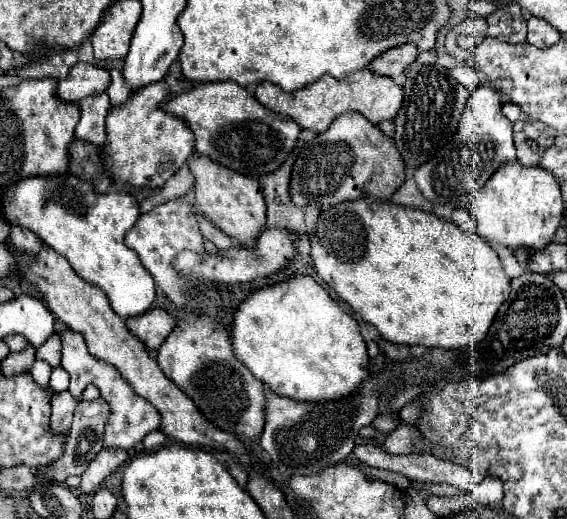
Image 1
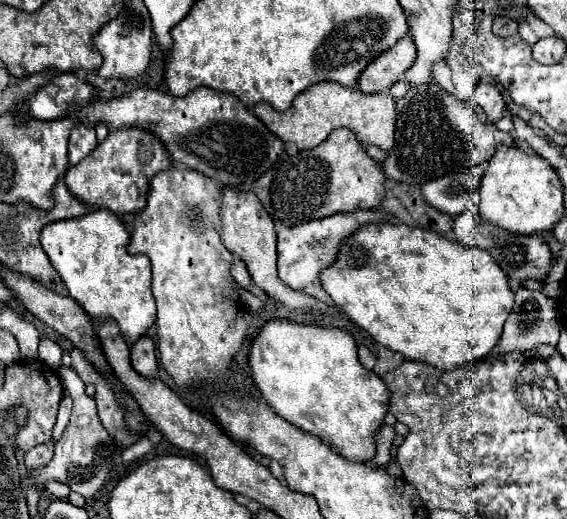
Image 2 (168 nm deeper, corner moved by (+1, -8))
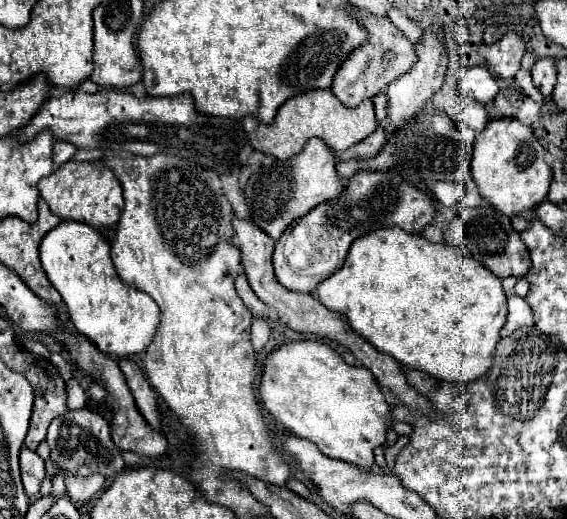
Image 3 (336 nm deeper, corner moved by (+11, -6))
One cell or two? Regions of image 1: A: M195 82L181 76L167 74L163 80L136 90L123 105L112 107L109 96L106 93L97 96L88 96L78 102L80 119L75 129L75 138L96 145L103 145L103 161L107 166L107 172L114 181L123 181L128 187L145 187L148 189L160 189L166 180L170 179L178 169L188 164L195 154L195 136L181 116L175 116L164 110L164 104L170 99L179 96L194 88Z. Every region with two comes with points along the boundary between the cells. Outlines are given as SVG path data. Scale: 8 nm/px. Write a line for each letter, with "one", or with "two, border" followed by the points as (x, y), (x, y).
A: two, border (111, 106), (105, 117), (106, 138), (103, 145)

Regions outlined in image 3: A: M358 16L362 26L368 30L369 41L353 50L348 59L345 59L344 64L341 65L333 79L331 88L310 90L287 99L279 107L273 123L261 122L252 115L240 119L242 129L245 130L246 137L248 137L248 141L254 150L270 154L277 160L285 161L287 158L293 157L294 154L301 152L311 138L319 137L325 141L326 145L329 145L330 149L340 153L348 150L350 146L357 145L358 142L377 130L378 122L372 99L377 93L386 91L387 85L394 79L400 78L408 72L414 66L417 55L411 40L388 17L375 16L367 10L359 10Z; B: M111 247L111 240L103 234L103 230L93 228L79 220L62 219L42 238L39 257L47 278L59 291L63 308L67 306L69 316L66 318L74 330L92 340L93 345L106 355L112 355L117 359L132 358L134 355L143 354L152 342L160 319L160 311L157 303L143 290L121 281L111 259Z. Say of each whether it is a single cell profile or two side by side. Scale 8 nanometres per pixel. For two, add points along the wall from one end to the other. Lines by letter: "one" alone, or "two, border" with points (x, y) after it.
A: two, border (330, 88), (349, 107), (355, 107), (365, 98), (371, 99)
B: one

